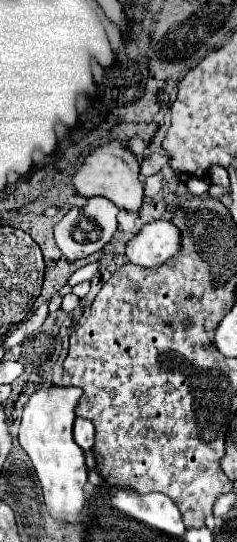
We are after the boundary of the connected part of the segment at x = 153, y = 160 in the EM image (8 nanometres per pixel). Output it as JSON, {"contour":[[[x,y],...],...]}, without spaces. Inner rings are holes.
{"contour":[[[157,153],[145,157],[143,163],[141,163],[141,175],[143,175],[143,177],[149,177],[149,175],[153,175],[153,173],[159,173],[167,161],[169,161],[167,155],[157,155]]]}

